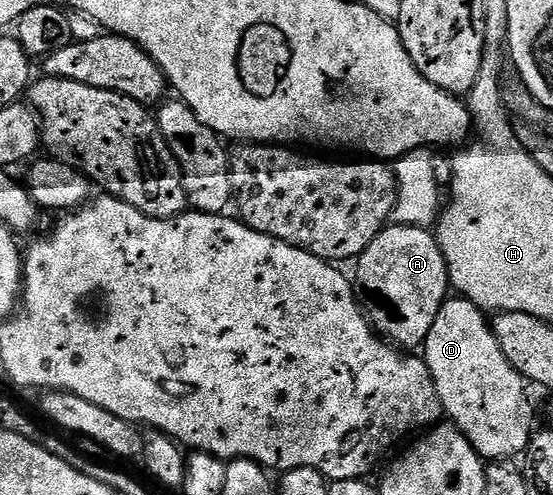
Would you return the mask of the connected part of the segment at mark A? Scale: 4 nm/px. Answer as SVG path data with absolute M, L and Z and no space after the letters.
M390 223L375 238L375 242L367 246L362 256L357 257L355 267L357 267L355 284L363 297L363 311L369 317L370 324L394 345L405 350L420 349L431 326L435 326L435 318L439 318L441 305L445 303L451 292L447 262L443 258L443 250L437 245L436 235L429 228L417 228L413 224Z

